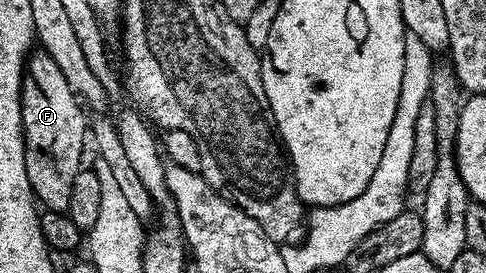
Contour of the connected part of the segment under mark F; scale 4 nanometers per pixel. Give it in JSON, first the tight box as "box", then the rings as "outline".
{"box":[21,53,87,212],"outline":[[[33,53],[28,56],[25,65],[25,78],[21,81],[21,124],[25,134],[25,168],[27,181],[33,190],[33,198],[46,211],[68,212],[71,205],[71,185],[75,182],[75,173],[83,169],[81,158],[87,147],[87,119],[82,100],[67,85],[67,77],[59,73],[59,65],[51,61],[44,53]]]}

